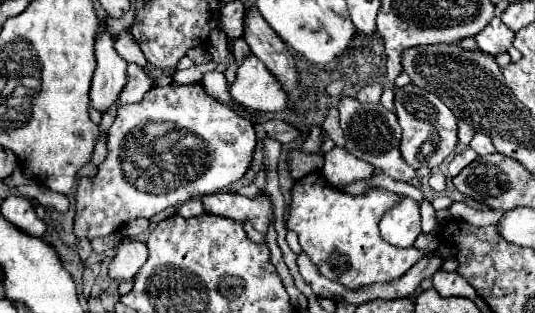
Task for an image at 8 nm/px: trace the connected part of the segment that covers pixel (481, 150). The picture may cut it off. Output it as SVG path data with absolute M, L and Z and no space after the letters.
M475 134L469 146L471 146L479 156L485 156L485 154L493 154L493 152L495 152L491 140L489 140L485 134Z

